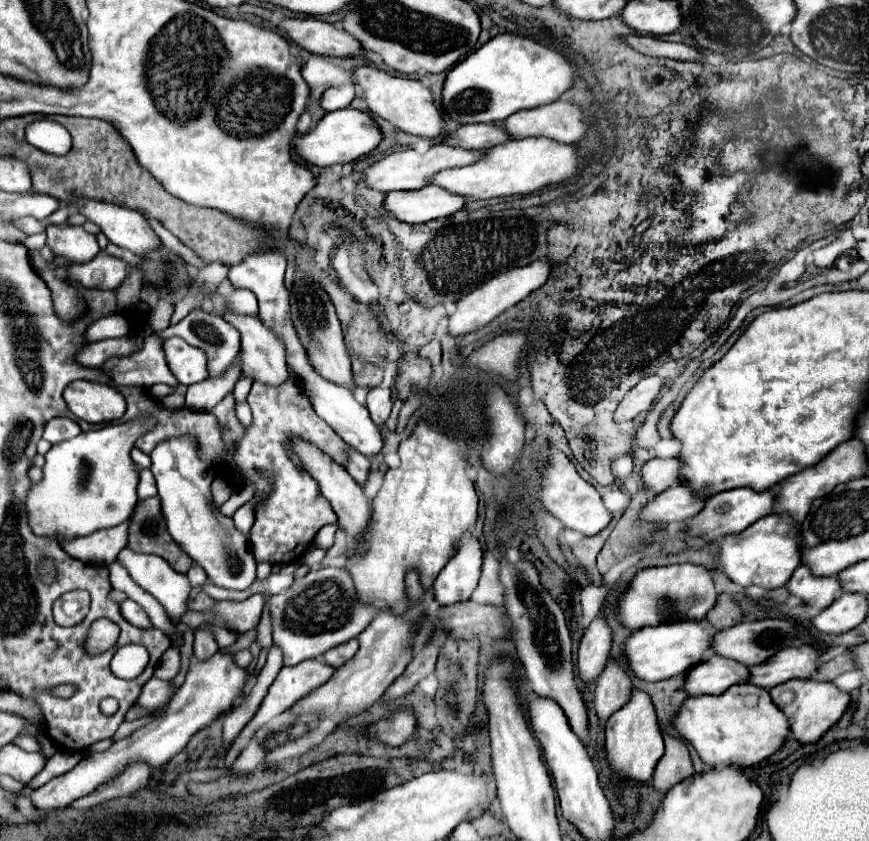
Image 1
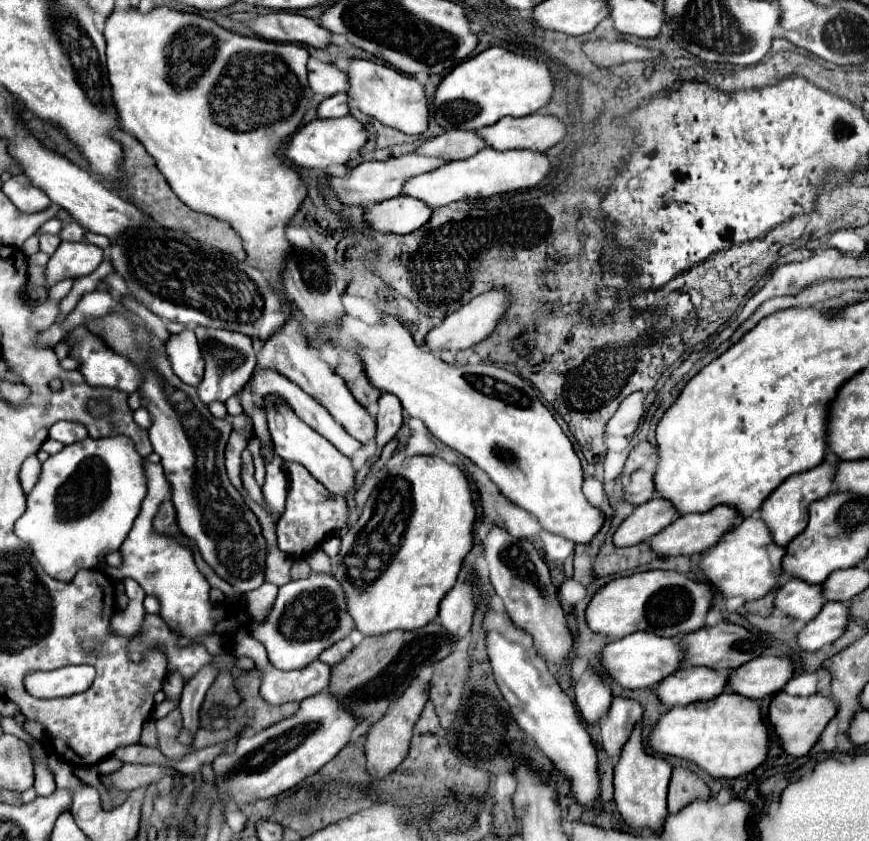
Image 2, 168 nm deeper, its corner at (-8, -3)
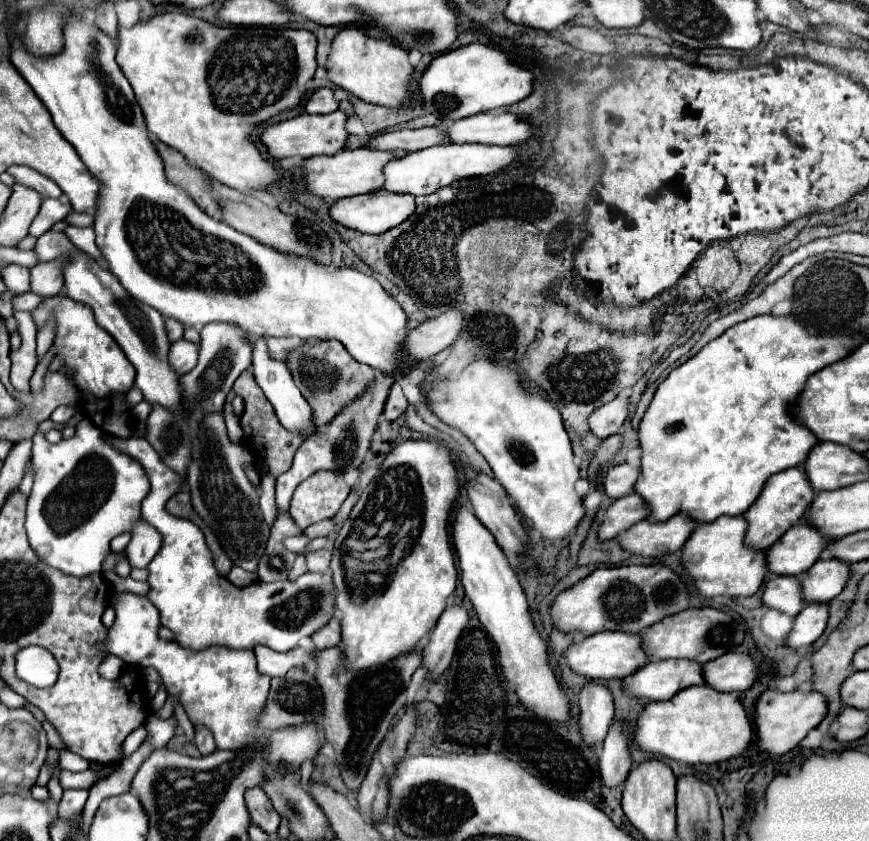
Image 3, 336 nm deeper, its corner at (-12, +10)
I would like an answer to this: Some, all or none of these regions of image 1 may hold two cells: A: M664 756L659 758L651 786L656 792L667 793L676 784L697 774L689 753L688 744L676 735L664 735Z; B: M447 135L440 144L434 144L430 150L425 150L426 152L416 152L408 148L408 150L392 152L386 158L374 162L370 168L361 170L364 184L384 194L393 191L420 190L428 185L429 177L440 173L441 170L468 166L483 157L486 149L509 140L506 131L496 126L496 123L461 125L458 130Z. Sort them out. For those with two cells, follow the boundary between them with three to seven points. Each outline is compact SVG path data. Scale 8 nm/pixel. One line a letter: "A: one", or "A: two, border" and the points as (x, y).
A: one
B: two, border (443, 141), (453, 146), (475, 150), (482, 149), (484, 151)

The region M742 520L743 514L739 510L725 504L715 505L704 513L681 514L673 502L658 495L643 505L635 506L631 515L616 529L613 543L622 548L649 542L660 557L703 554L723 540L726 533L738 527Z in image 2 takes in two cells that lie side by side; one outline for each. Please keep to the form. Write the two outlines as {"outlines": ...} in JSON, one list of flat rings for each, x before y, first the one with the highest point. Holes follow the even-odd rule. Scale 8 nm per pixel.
{"outlines":[[[664,496,653,497,651,501,635,506,631,515,616,529,613,543,615,547,622,548,649,542,680,515,673,502]],[[719,504,704,513,681,514,674,523,668,525,668,528,664,528,663,532,652,537,649,543,660,557,703,554,714,545,717,545,717,542,723,540,726,533,738,527,742,520,743,514,736,510,735,507]]]}

